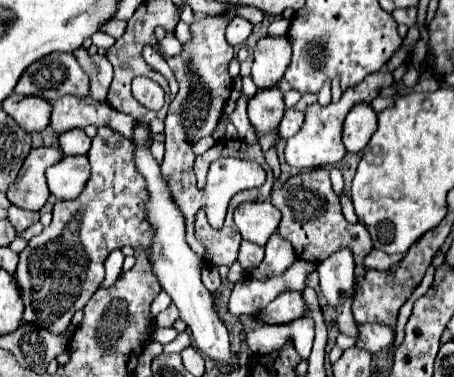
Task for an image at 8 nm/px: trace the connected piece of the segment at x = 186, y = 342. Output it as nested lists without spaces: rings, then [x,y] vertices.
[[[182,332],[172,342],[164,344],[164,352],[182,352],[188,346],[190,346],[190,336],[188,336],[188,332]]]

